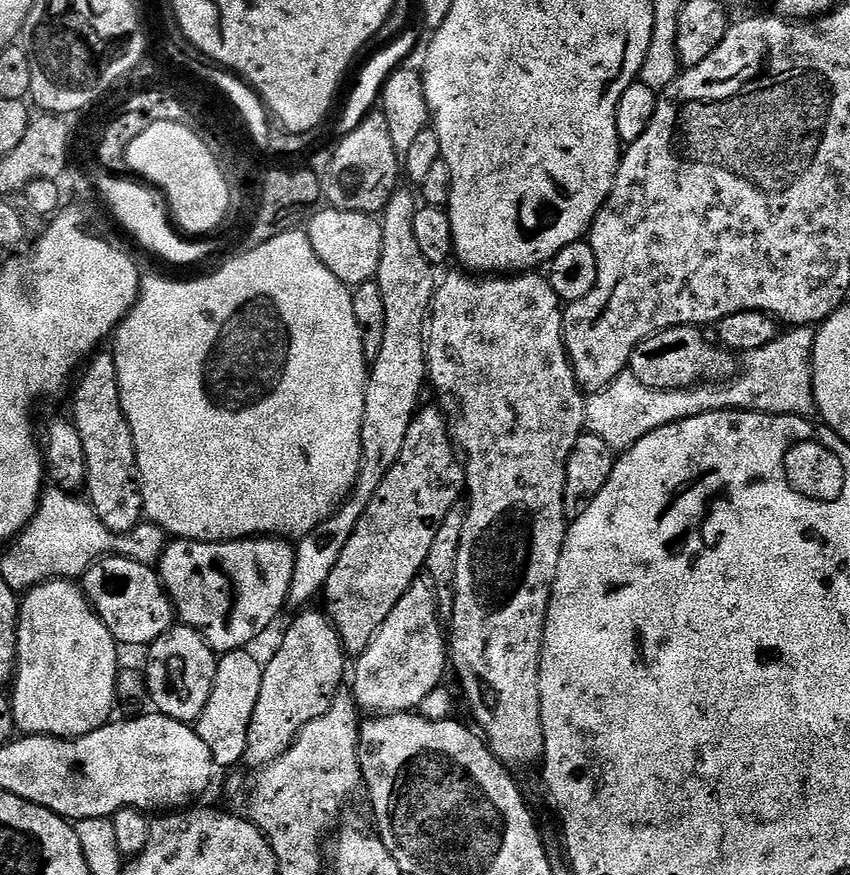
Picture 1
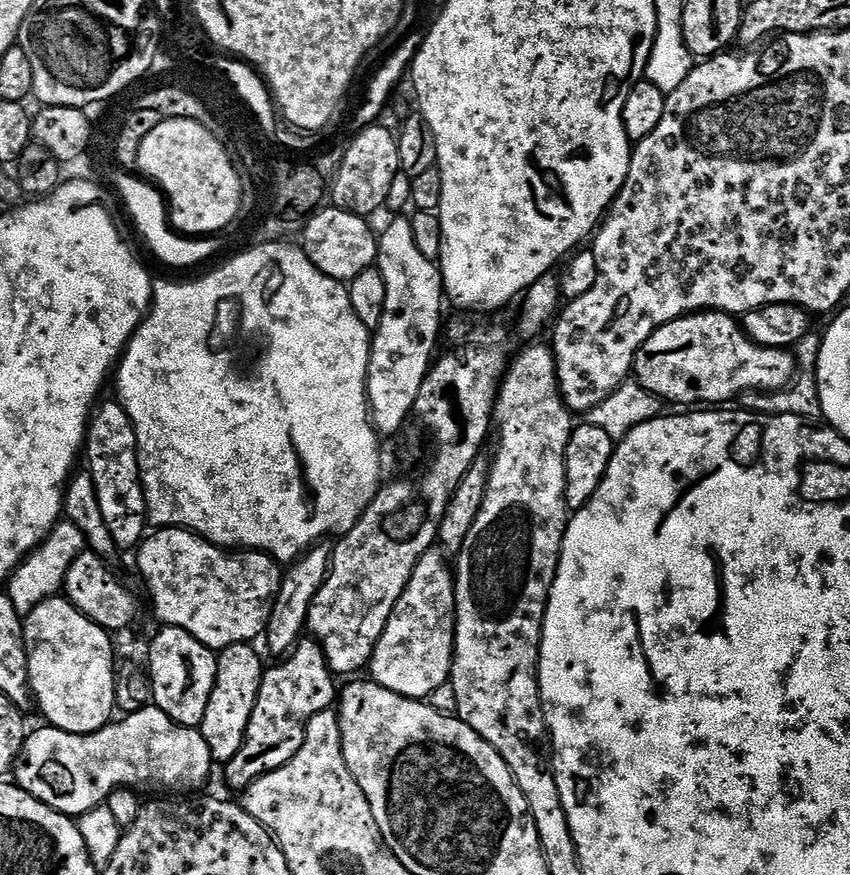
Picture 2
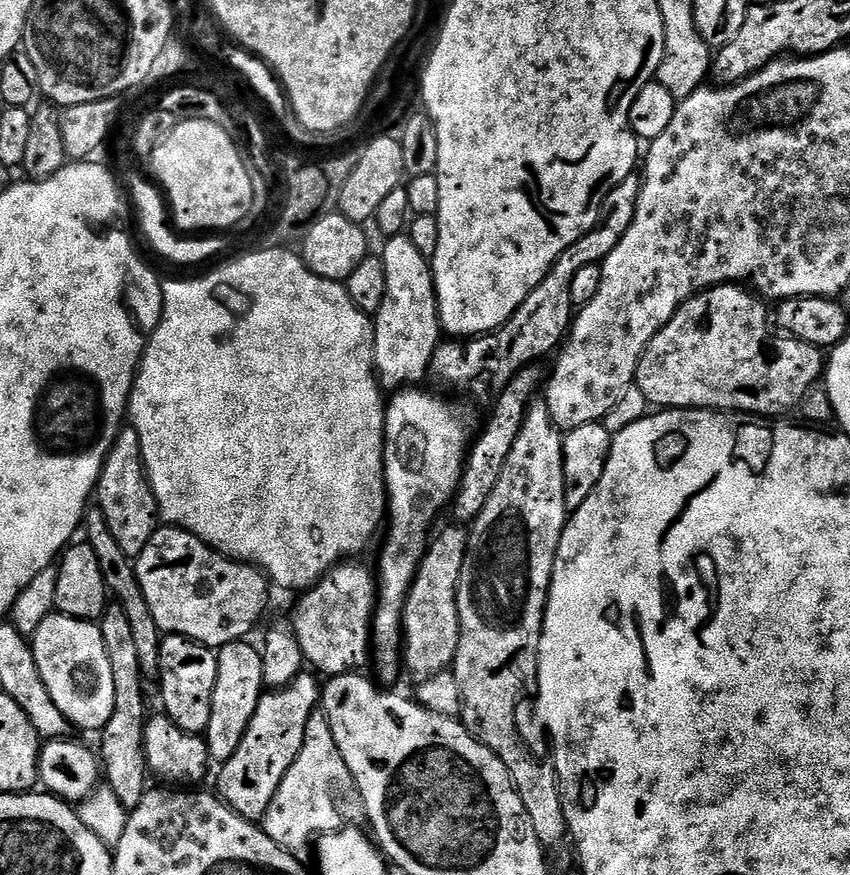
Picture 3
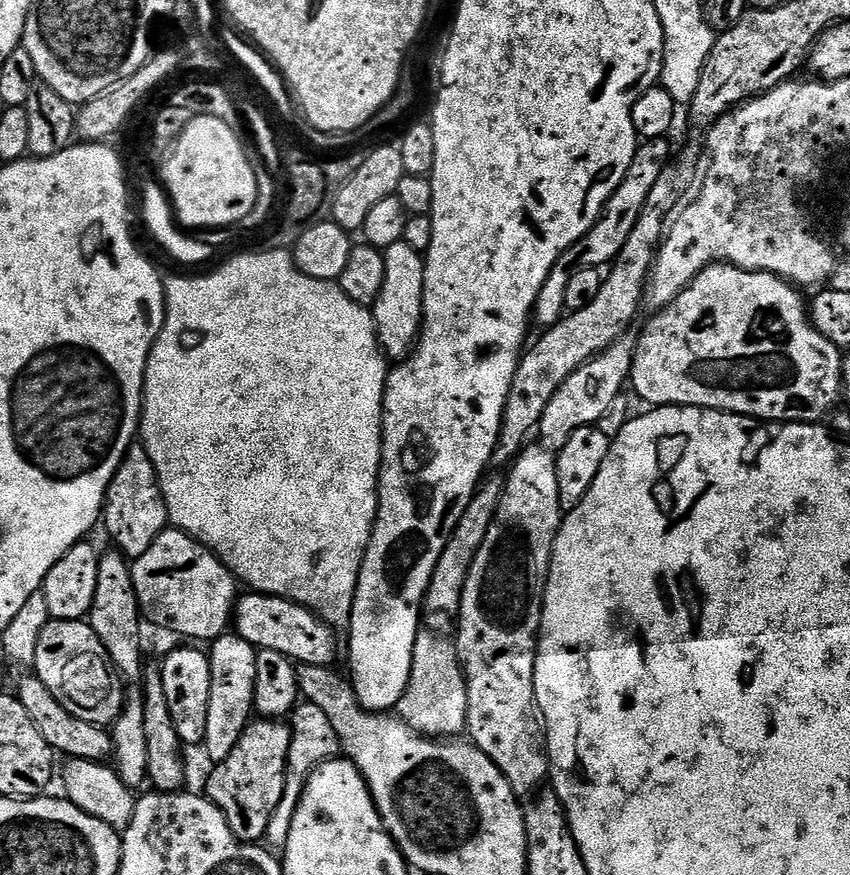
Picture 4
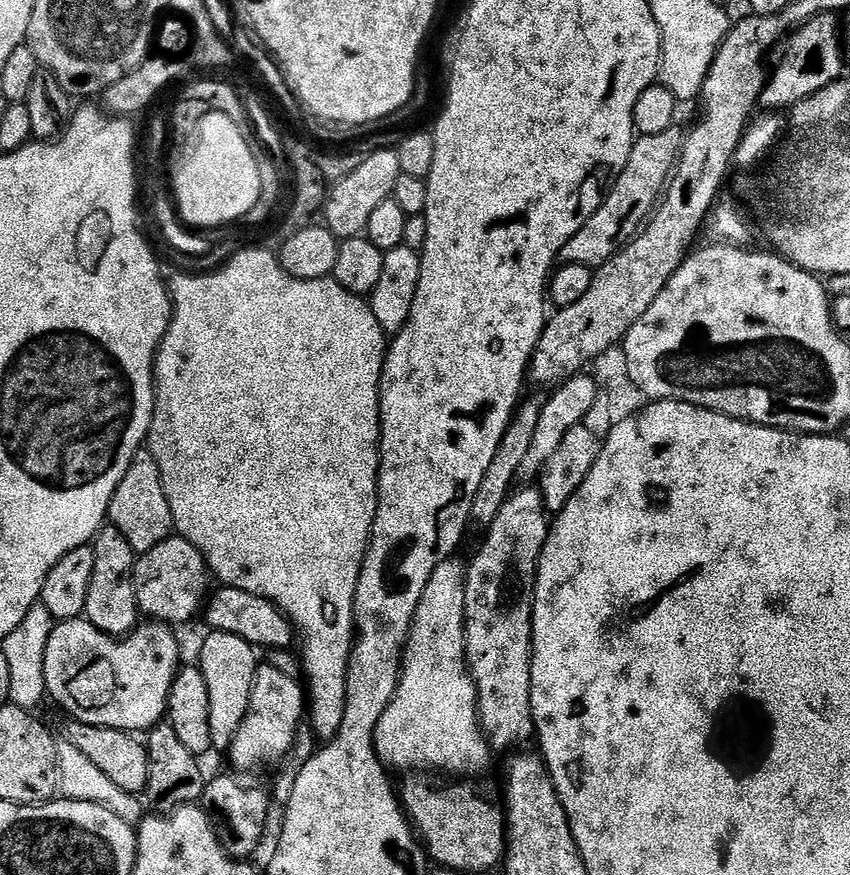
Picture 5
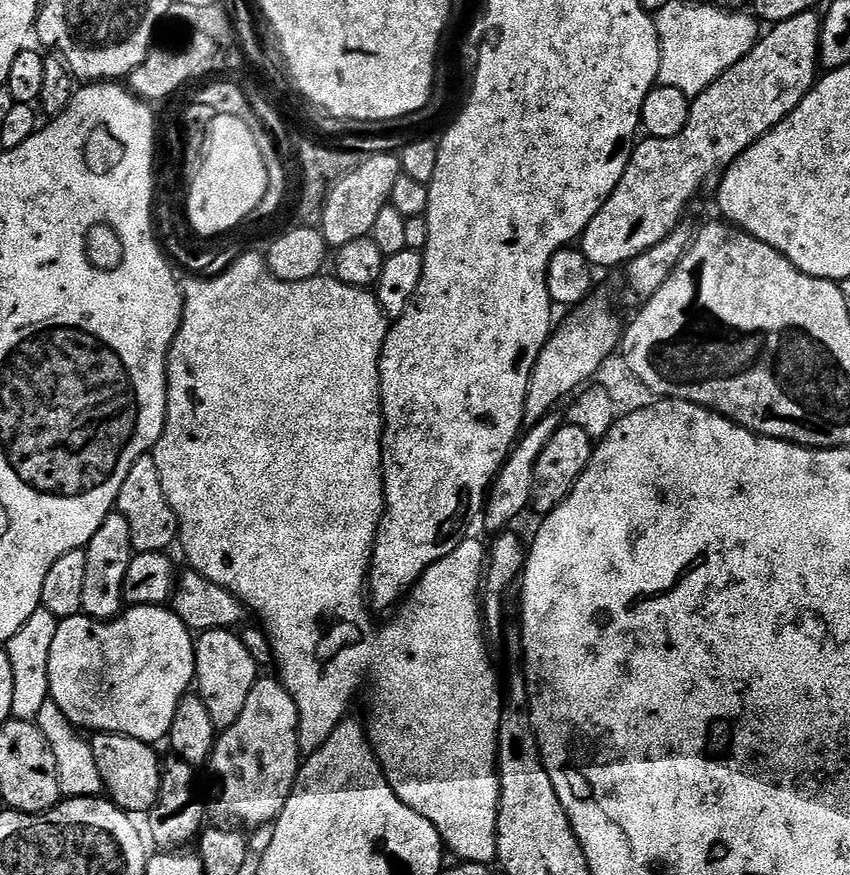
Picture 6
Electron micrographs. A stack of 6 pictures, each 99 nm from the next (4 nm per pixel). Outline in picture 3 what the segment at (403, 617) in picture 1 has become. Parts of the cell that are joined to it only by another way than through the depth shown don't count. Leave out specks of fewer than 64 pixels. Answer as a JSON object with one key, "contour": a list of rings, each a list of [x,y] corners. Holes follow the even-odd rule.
{"contour":[[[460,526],[451,527],[442,529],[440,533],[437,531],[431,537],[428,552],[416,572],[404,607],[402,660],[407,671],[409,668],[419,678],[445,671],[455,661],[460,641],[458,586],[468,553],[468,532]]]}

